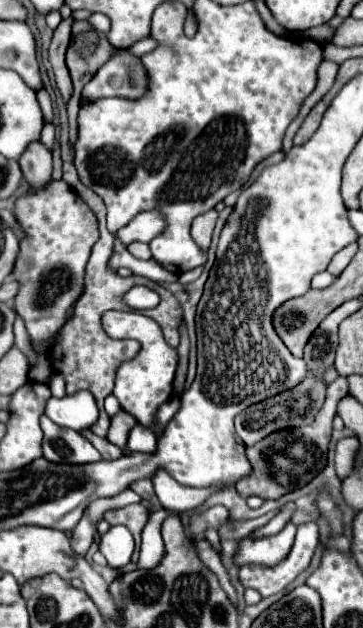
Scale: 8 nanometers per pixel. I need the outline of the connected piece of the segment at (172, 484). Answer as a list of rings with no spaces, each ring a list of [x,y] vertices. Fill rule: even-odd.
[[[158,471],[154,475],[152,483],[154,483],[156,495],[158,495],[158,501],[162,503],[162,507],[170,509],[170,511],[178,511],[178,513],[198,507],[210,493],[222,489],[222,485],[210,487],[210,489],[192,489],[192,487],[188,489],[188,487],[178,485],[170,475],[166,475],[166,471]]]

